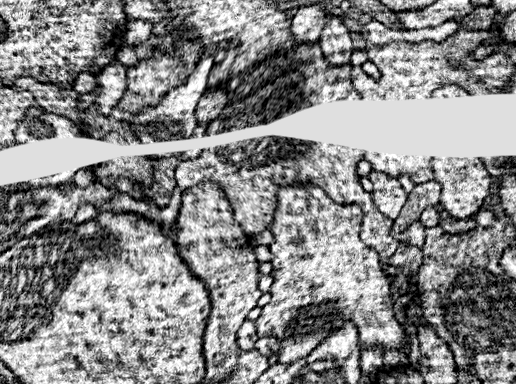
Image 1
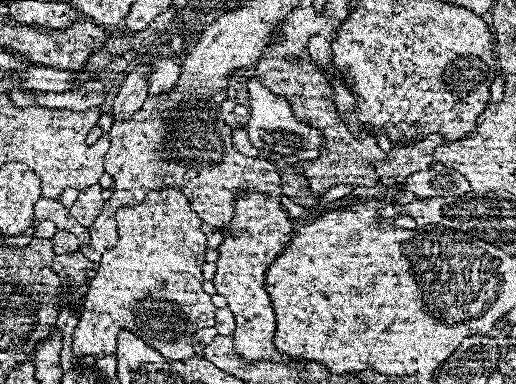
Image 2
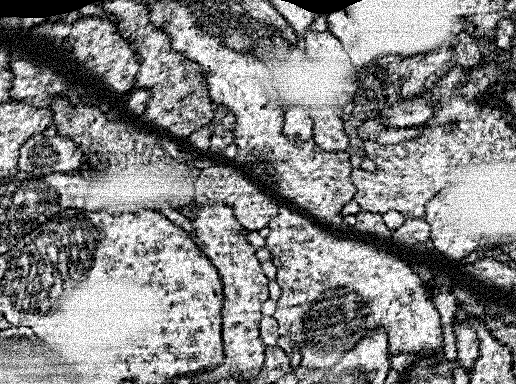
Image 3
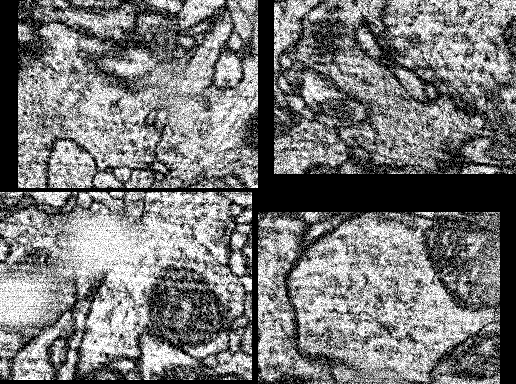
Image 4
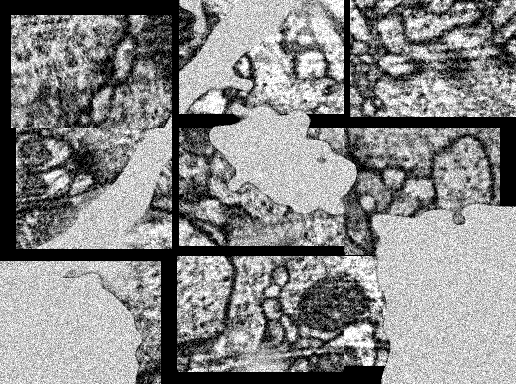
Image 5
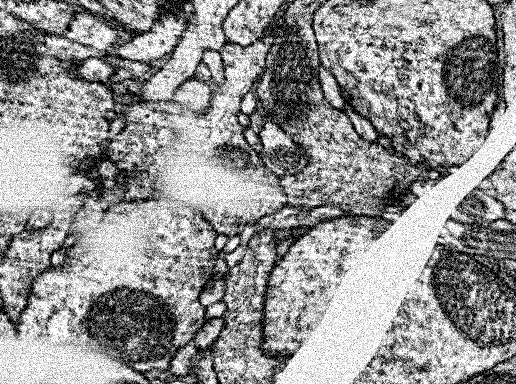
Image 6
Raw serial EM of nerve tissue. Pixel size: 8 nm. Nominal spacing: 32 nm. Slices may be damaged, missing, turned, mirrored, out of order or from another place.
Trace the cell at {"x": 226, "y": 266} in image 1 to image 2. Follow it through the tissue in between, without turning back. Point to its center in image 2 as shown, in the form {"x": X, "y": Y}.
{"x": 263, "y": 228}

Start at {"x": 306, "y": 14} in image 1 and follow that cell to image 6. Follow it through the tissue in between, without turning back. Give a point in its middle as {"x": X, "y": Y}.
{"x": 194, "y": 95}

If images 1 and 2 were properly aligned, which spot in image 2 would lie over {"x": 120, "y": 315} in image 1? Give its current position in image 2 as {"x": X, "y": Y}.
{"x": 354, "y": 281}

